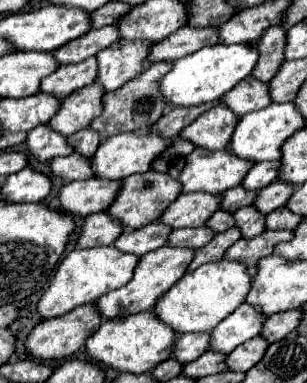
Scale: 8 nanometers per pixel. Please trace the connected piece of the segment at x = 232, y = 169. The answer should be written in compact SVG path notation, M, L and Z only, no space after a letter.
M194 149L180 163L180 183L182 193L204 191L204 193L222 193L228 187L238 187L248 173L252 163L236 159L236 155L224 151L206 151Z

